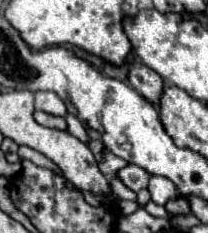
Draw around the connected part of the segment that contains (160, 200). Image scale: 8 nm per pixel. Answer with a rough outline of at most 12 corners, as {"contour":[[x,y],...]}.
{"contour":[[152,176],[148,190],[152,200],[164,206],[178,196],[174,182]]}

